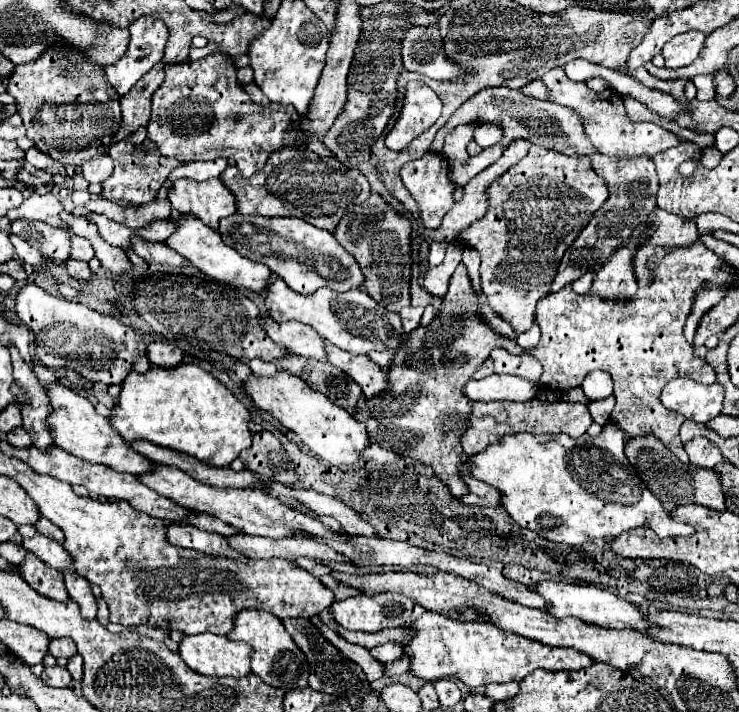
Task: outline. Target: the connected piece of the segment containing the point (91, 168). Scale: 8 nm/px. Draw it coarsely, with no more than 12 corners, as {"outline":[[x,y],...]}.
{"outline":[[109,155],[89,159],[81,169],[89,183],[103,183],[113,173]]}

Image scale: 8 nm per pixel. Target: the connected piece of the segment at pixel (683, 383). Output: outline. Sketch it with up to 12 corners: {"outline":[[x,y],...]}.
{"outline":[[671,379],[661,403],[707,423],[721,413],[723,387]]}

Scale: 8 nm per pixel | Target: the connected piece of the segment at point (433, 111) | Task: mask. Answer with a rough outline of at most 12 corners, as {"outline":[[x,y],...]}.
{"outline":[[421,81],[405,103],[385,145],[401,151],[441,115],[441,99]]}

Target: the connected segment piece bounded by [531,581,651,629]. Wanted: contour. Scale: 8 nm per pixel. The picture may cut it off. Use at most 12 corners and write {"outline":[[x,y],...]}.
{"outline":[[539,581],[547,613],[605,629],[651,627],[639,607],[593,585]]}

